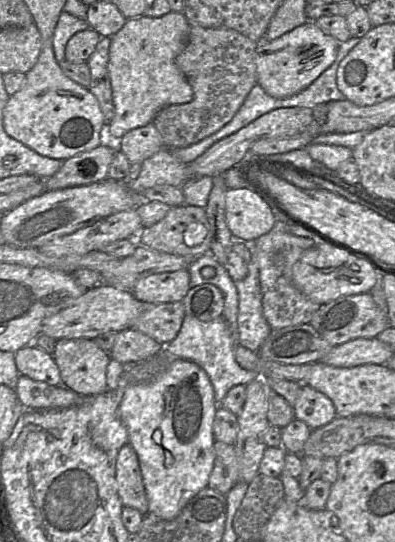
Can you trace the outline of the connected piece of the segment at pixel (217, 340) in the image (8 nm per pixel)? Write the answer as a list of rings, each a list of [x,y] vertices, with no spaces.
[[[185,315],[182,326],[173,341],[168,343],[156,356],[137,363],[144,363],[144,366],[157,375],[169,366],[175,359],[185,359],[196,363],[205,370],[214,389],[215,402],[222,403],[227,392],[236,385],[247,385],[254,379],[260,377],[256,372],[242,368],[234,356],[235,341],[229,328],[223,319],[219,317],[213,321],[201,321],[196,317]]]

